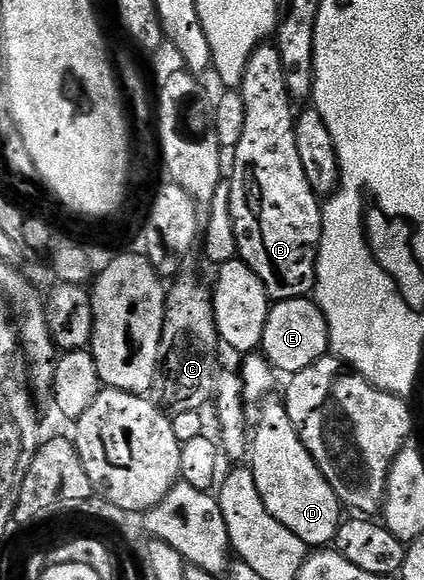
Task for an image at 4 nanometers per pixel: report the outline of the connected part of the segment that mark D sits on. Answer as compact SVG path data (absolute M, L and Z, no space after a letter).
M285 402L269 403L262 411L258 432L252 435L252 470L256 485L272 517L300 537L308 548L325 548L338 538L338 528L344 522L344 504L304 445L297 425L286 411Z

